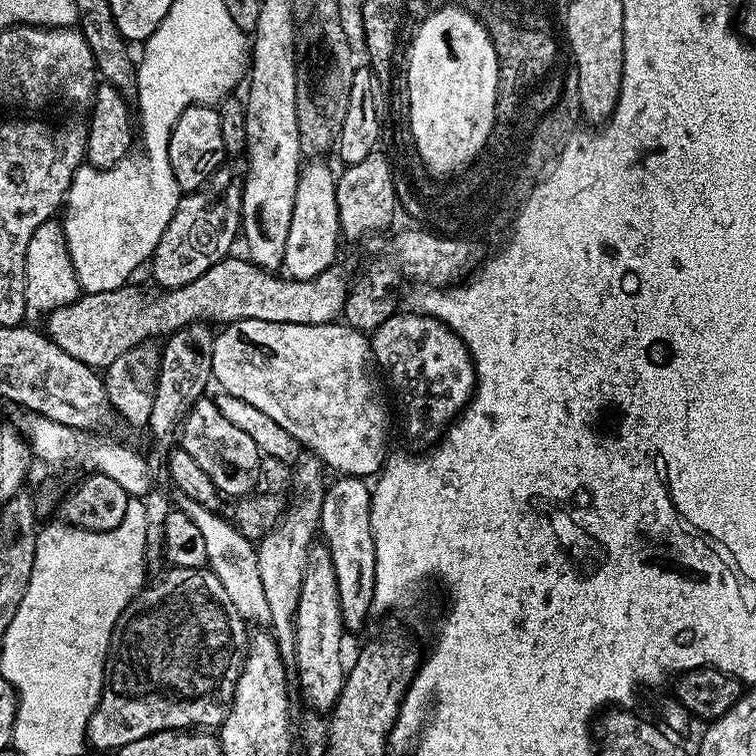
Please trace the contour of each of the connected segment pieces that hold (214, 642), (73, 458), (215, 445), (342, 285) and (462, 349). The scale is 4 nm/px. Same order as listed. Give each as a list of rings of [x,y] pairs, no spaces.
[[[169,567],[167,571],[168,573],[161,580],[156,580],[153,584],[151,581],[147,587],[140,591],[112,625],[112,637],[106,645],[106,659],[104,661],[104,690],[100,694],[100,705],[94,710],[86,733],[87,743],[91,747],[93,744],[100,752],[115,753],[122,746],[126,746],[126,742],[134,742],[137,738],[146,738],[166,730],[216,730],[223,724],[224,719],[228,717],[232,695],[240,677],[240,668],[244,664],[244,653],[250,635],[249,629],[244,629],[246,621],[240,616],[238,610],[234,608],[234,603],[230,602],[230,597],[226,594],[222,582],[207,567]]]
[[[28,414],[24,417],[23,435],[26,437],[28,447],[31,448],[33,457],[37,461],[45,460],[48,464],[78,464],[93,472],[108,476],[121,488],[126,490],[129,497],[145,499],[147,494],[153,491],[154,476],[150,473],[147,457],[138,454],[132,449],[120,444],[102,444],[96,442],[96,436],[86,433],[78,428],[59,425],[44,416]]]
[[[203,398],[193,405],[184,420],[178,440],[186,454],[190,454],[190,458],[194,458],[194,462],[198,462],[206,474],[210,474],[217,492],[225,497],[247,496],[257,487],[255,484],[260,476],[262,461],[260,448],[254,438],[249,438],[245,432],[238,430],[238,426],[222,418],[215,399]]]
[[[229,254],[210,266],[202,278],[194,278],[194,282],[181,288],[161,291],[161,296],[140,297],[132,286],[105,292],[85,291],[72,304],[56,309],[46,317],[46,335],[71,358],[91,368],[105,370],[116,358],[149,337],[163,337],[196,321],[261,320],[287,324],[330,324],[343,313],[350,284],[336,270],[318,274],[313,280],[280,278],[265,272],[247,258],[239,260],[236,254]]]
[[[412,312],[391,316],[371,333],[370,339],[375,363],[388,371],[392,388],[404,407],[409,434],[424,436],[427,432],[439,433],[468,407],[476,391],[476,364],[457,332],[432,316]]]

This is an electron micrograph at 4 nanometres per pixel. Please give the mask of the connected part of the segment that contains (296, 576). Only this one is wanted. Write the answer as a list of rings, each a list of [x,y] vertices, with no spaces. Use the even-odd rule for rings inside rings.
[[[312,454],[305,455],[295,465],[296,477],[292,480],[295,496],[287,503],[283,515],[272,529],[268,530],[255,545],[258,556],[259,573],[266,592],[267,605],[272,619],[270,631],[276,640],[276,648],[285,662],[296,659],[296,611],[298,594],[302,594],[302,574],[306,574],[308,550],[318,536],[320,511],[324,501],[325,465]]]

